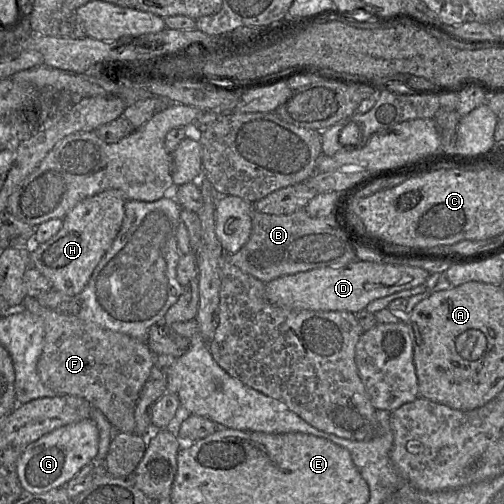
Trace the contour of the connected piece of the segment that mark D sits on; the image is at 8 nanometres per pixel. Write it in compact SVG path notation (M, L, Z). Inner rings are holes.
M355 261L338 267L323 267L285 275L265 284L265 294L270 303L294 310L347 311L357 313L373 300L414 288L424 283L429 272L422 268Z

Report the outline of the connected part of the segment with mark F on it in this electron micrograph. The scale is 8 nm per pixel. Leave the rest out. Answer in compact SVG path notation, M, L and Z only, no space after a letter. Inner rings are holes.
M33 297L24 298L22 309L40 317L45 324L43 351L37 363L38 374L43 384L58 395L73 395L87 400L105 415L117 432L135 433L135 405L143 386L155 369L155 354L147 343L127 334L103 328L77 315L51 310Z

